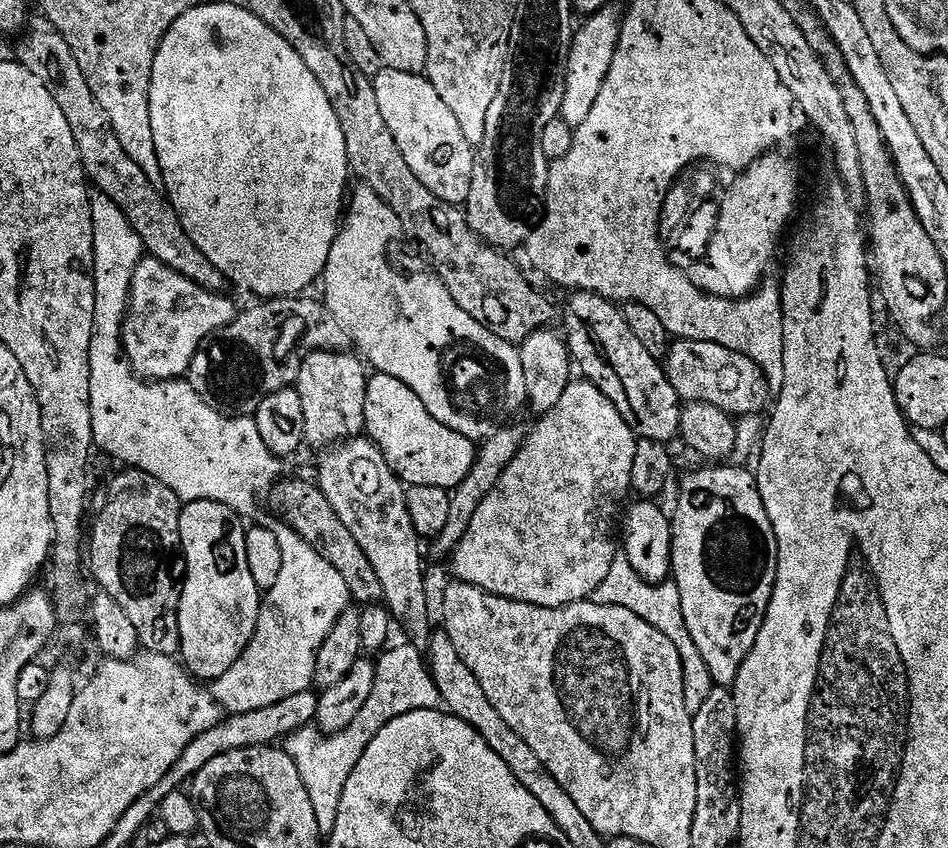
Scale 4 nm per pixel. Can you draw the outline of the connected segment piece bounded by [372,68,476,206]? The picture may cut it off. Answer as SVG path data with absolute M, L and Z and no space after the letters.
M384 68L374 76L372 85L378 98L378 110L382 110L382 119L386 126L390 126L390 134L394 134L398 150L402 150L402 158L406 158L406 166L414 170L414 178L418 178L418 182L422 182L422 186L442 202L467 205L472 176L476 173L472 144L466 142L466 134L461 134L460 150L454 150L460 154L434 154L432 168L432 132L462 132L462 126L458 126L458 118L454 118L450 106L442 102L427 75Z

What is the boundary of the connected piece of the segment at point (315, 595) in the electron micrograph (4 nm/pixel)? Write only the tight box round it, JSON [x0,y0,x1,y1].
[210,526,350,714]

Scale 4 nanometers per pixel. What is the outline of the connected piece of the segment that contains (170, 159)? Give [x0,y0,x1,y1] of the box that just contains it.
[150,2,349,298]

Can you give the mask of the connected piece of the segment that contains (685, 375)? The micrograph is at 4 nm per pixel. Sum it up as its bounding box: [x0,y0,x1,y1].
[663,340,770,418]

